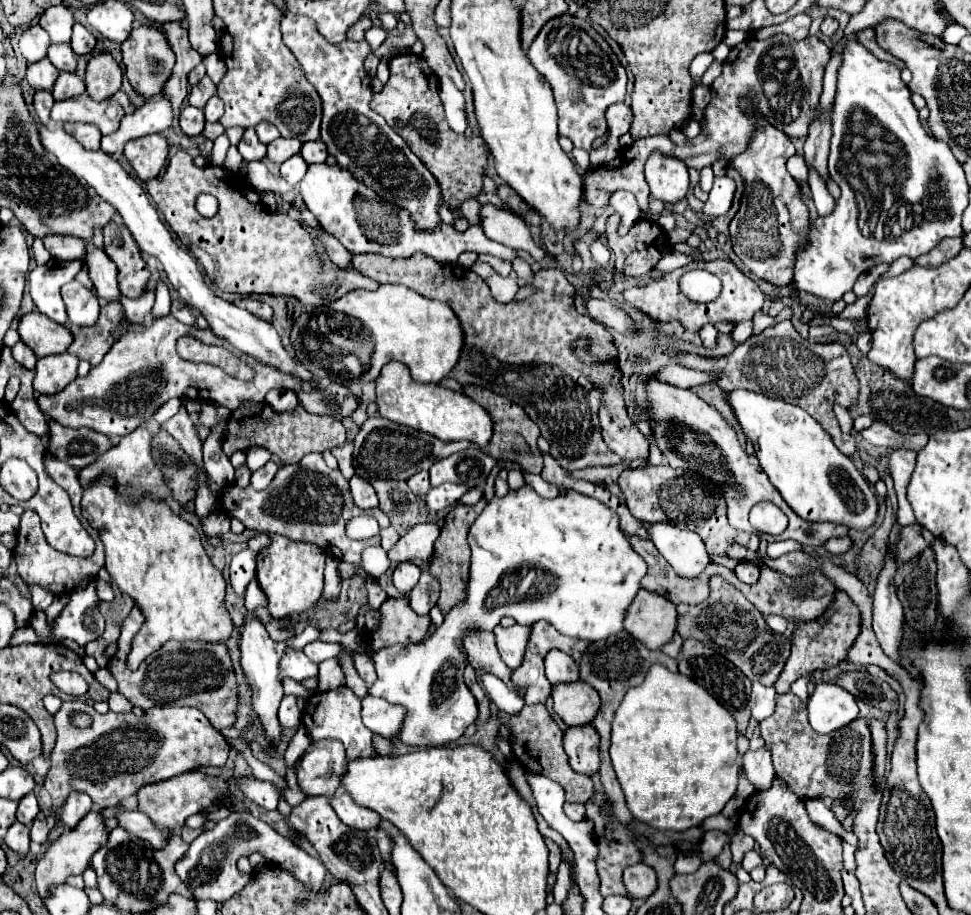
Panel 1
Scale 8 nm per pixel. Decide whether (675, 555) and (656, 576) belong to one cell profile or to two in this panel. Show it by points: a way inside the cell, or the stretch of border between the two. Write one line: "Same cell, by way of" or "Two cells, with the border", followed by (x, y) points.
Two cells, with the border (649, 540), (665, 557), (665, 560), (671, 564), (673, 570), (684, 579), (699, 579), (705, 572)

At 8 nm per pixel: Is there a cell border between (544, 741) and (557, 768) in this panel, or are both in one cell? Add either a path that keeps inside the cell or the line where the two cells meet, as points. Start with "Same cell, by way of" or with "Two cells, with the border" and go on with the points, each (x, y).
Same cell, by way of (550, 755)

